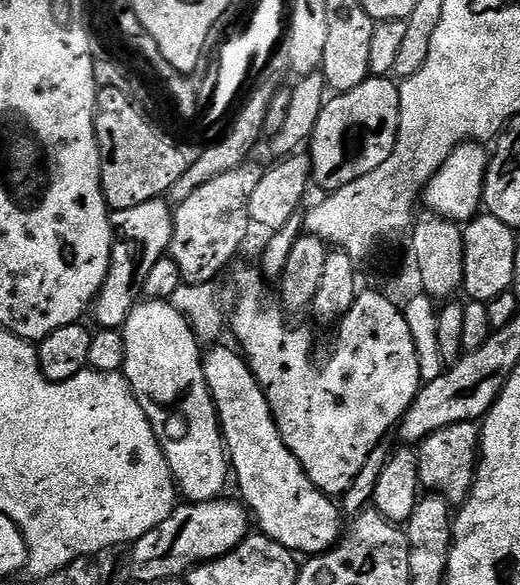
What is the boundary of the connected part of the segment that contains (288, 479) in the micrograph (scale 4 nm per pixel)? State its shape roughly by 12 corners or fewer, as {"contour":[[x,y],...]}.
{"contour":[[237,349],[204,354],[232,478],[257,529],[302,556],[343,511],[284,444]]}

